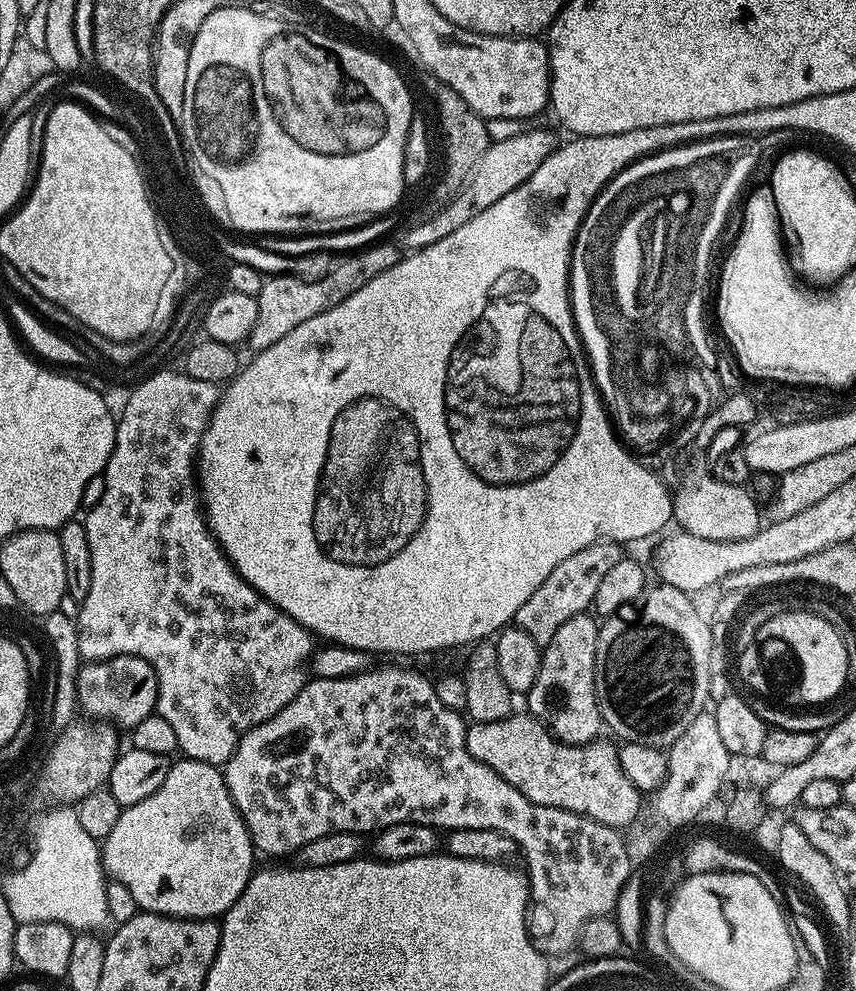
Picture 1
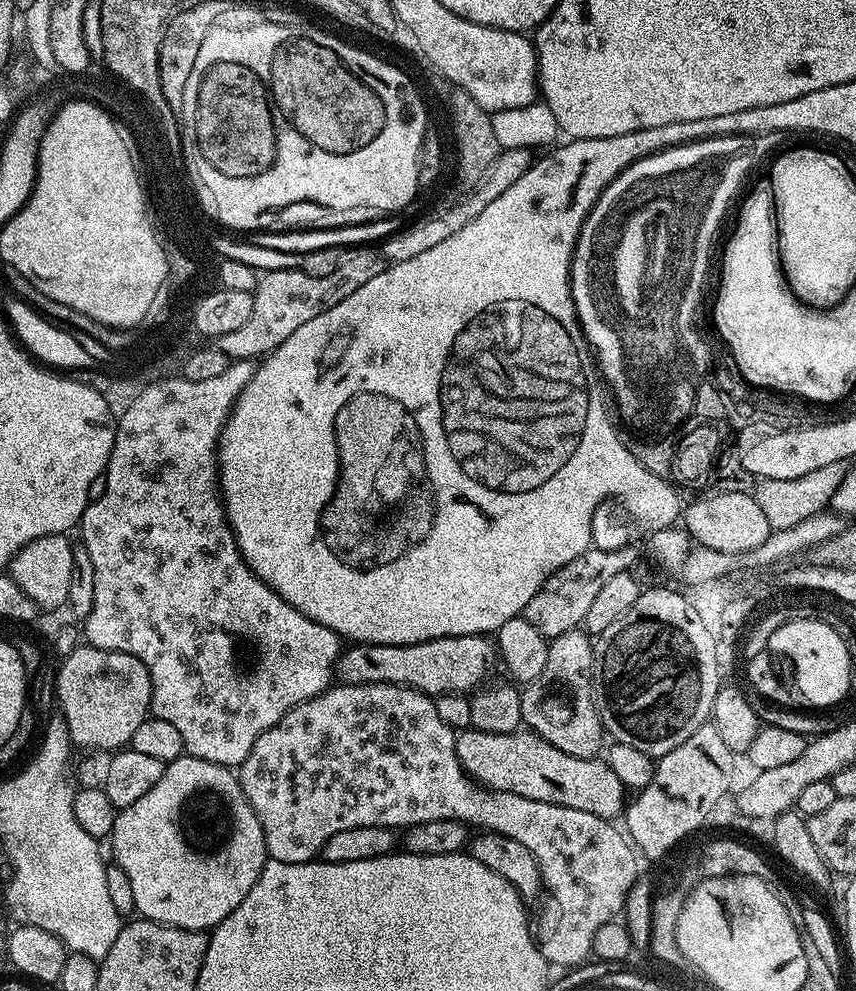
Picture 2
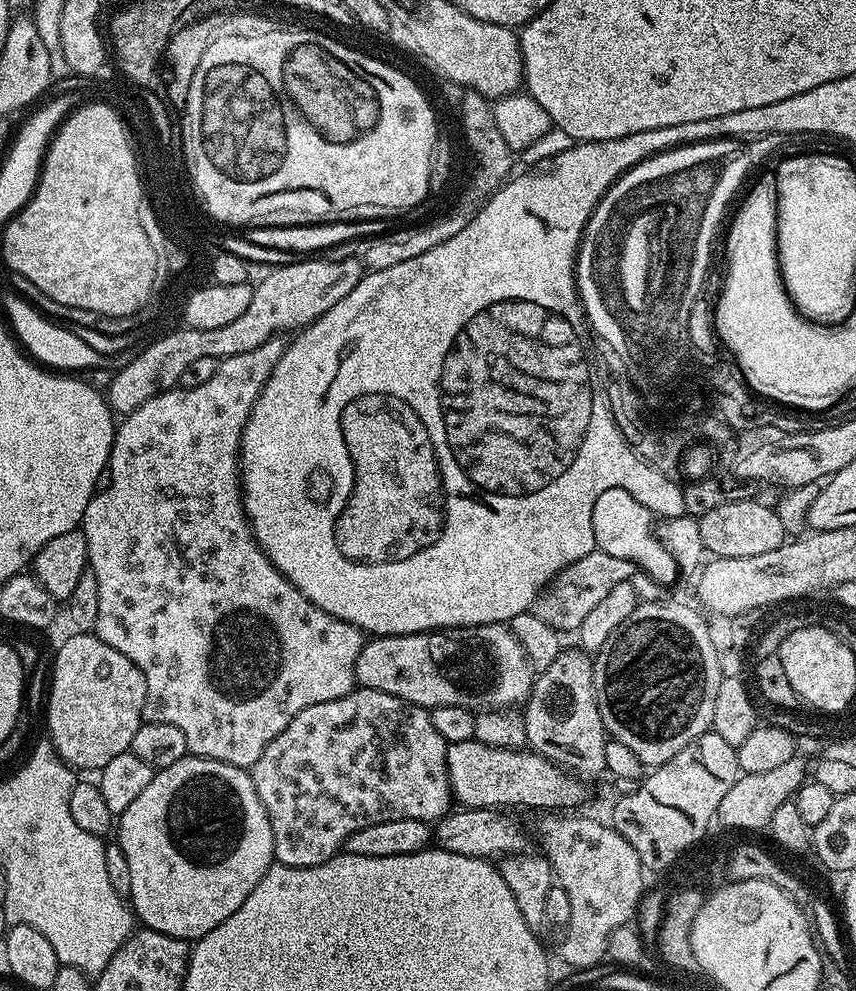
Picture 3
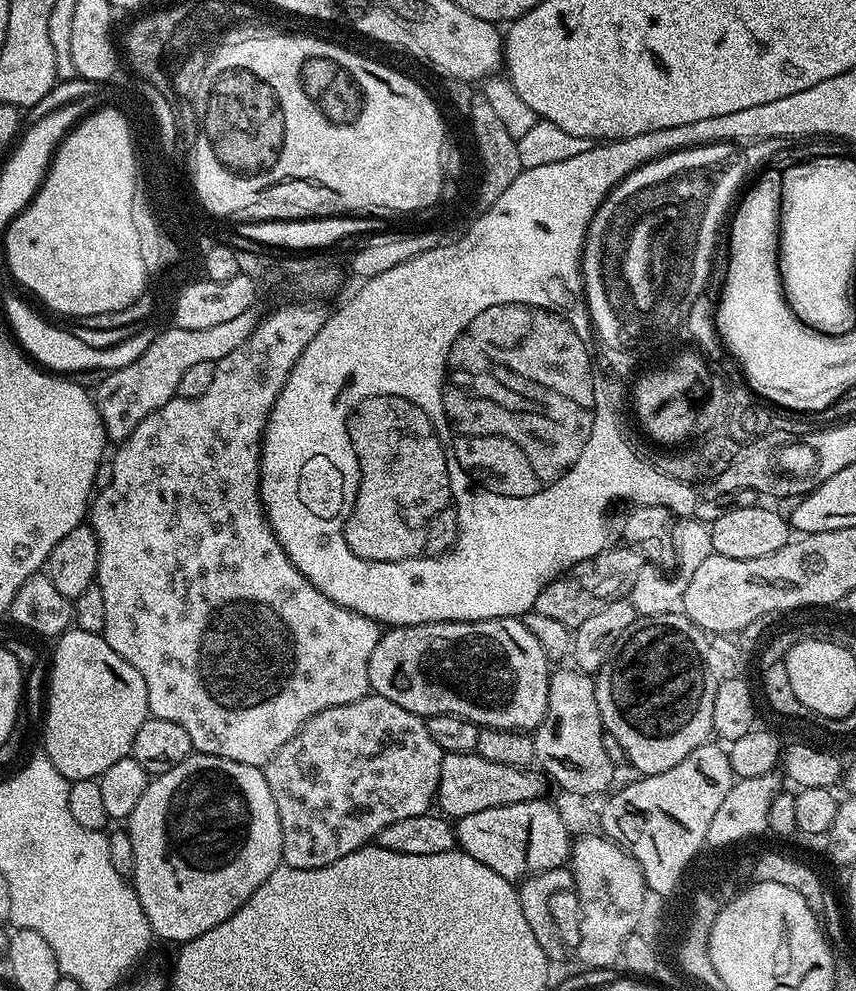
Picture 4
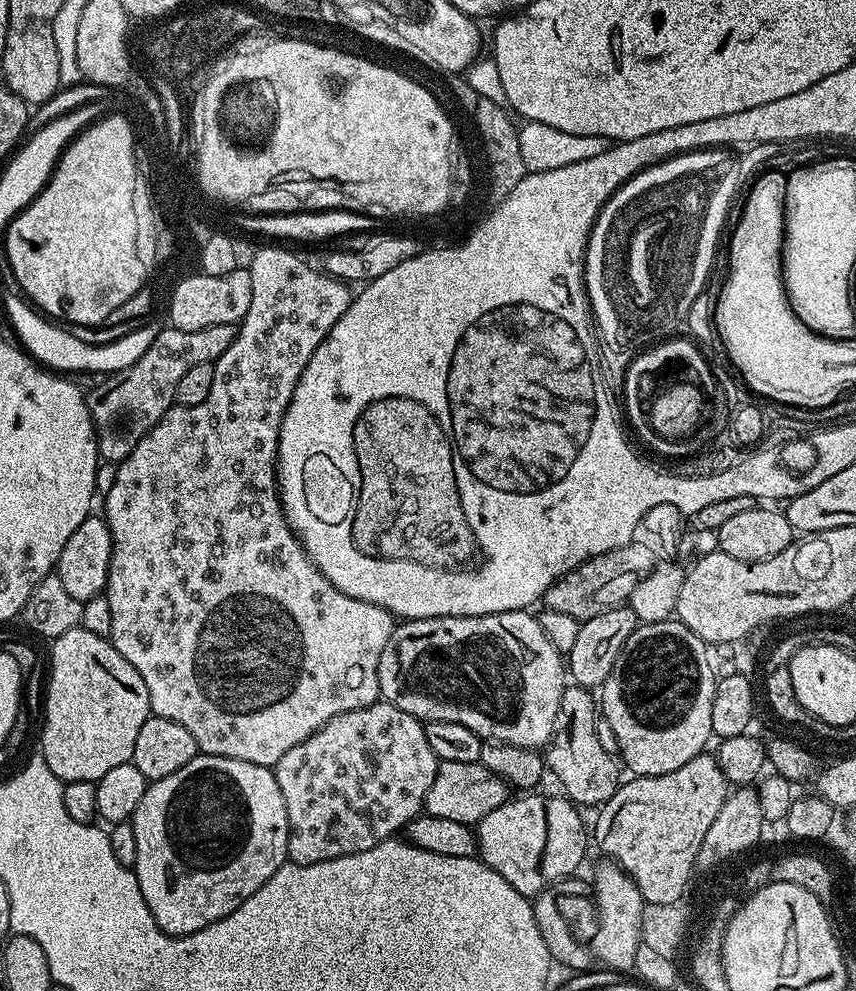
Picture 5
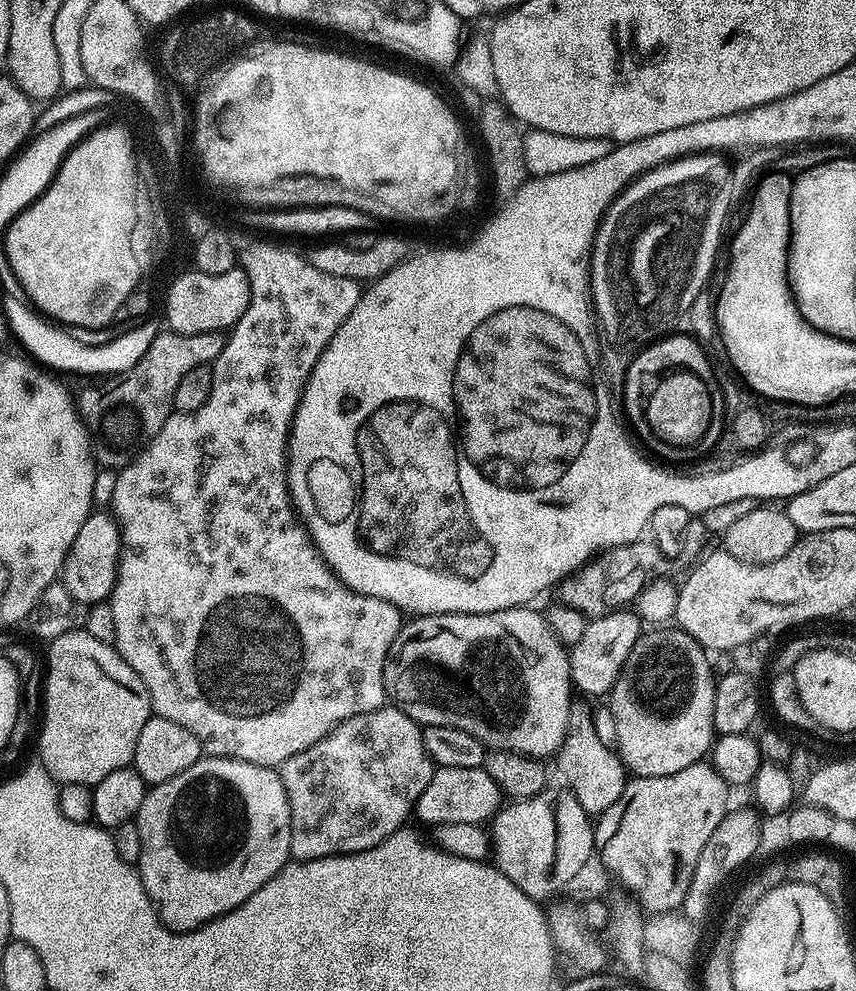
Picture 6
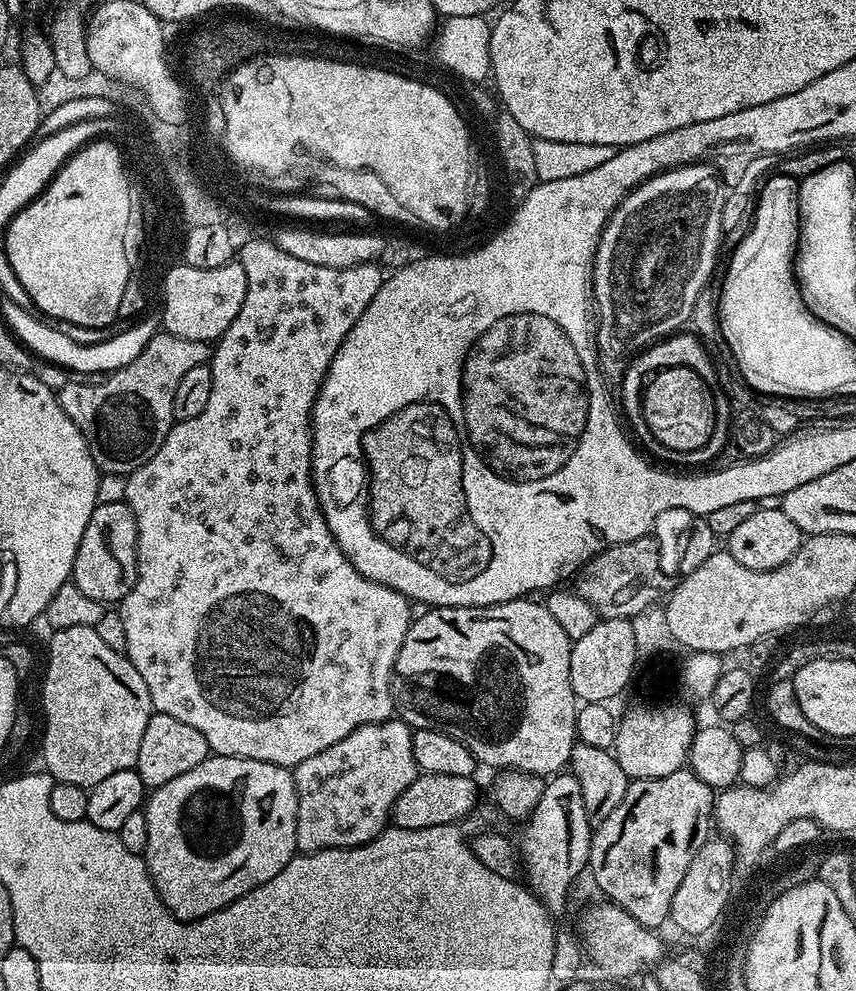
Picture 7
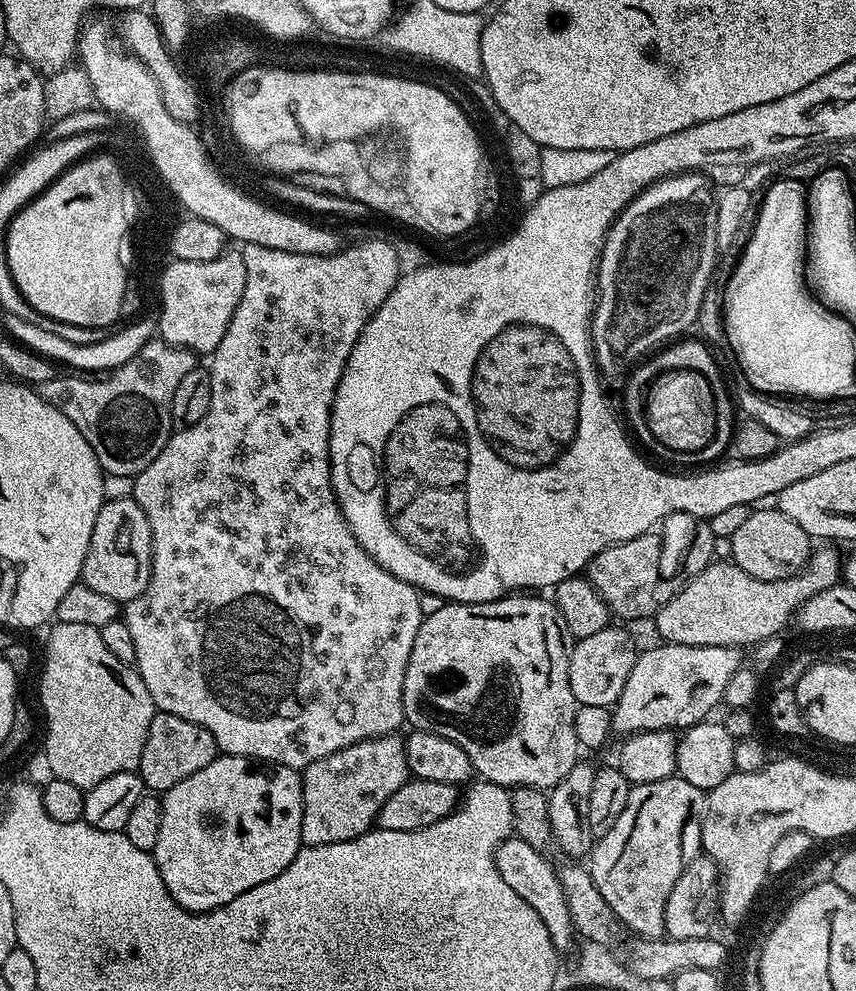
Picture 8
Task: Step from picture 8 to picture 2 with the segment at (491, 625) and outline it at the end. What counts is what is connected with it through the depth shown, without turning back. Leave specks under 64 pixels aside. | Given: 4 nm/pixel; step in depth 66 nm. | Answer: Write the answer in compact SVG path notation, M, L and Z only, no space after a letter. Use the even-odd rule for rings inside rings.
M487 635L447 636L417 644L353 643L341 651L335 675L340 684L401 684L435 698L447 692L475 693L497 660L498 648Z

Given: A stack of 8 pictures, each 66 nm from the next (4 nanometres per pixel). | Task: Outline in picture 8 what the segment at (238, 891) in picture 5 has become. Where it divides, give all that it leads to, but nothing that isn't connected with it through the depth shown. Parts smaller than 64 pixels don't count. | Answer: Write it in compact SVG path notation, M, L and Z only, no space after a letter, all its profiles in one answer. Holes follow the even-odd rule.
M217 755L214 762L210 762L210 766L202 766L202 770L198 770L198 774L190 774L190 778L182 778L182 782L178 782L178 786L170 786L168 792L163 793L160 802L160 825L158 826L158 842L154 842L151 854L156 859L158 866L158 874L162 874L162 882L166 882L166 890L170 890L170 898L174 898L174 902L178 902L178 906L182 906L188 912L209 912L215 908L226 906L226 902L234 902L234 898L238 898L238 894L242 894L246 890L254 890L254 886L262 886L262 882L270 882L270 878L278 878L278 874L282 874L282 870L286 870L286 866L290 866L290 862L294 862L294 858L300 853L302 838L302 776L295 768L287 768L284 764L272 764L252 760L249 756L226 756Z

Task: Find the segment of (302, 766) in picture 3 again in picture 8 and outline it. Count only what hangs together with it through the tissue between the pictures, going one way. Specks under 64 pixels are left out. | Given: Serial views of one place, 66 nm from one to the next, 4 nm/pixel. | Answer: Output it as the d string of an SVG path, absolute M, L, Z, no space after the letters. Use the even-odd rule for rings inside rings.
M393 734L380 736L376 740L363 740L334 754L326 754L326 758L318 758L318 762L310 762L310 766L303 768L301 845L330 846L330 842L350 842L350 838L372 831L379 821L382 806L386 806L386 798L390 798L394 790L410 779L404 740L398 737Z

